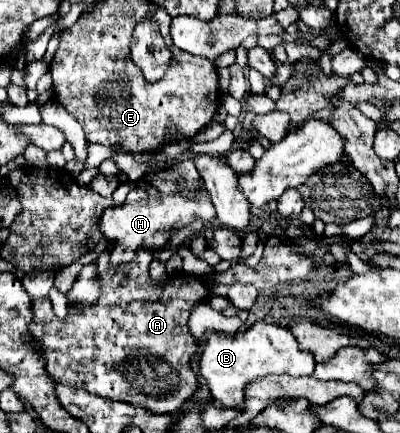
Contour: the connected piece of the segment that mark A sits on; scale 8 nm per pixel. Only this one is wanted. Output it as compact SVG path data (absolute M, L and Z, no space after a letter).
M145 247L137 249L135 257L129 263L111 265L101 257L101 295L99 299L81 309L69 309L67 317L59 319L53 313L49 299L35 299L33 313L35 321L31 325L33 337L39 339L47 371L55 383L69 387L85 389L93 395L107 397L113 401L125 401L135 407L153 409L155 413L173 413L177 411L199 387L197 373L191 369L191 359L197 353L199 343L189 333L189 311L199 303L205 303L211 297L211 291L203 285L201 277L187 273L169 277L165 281L153 281L149 277L149 253Z

